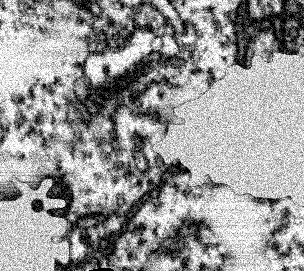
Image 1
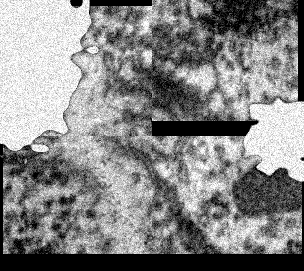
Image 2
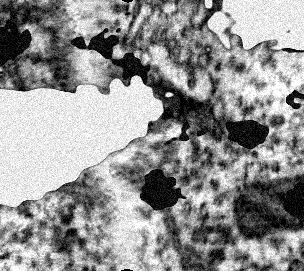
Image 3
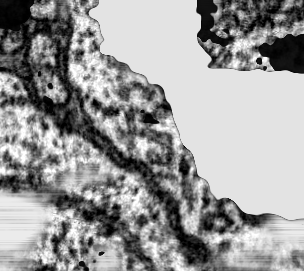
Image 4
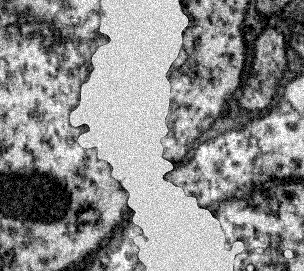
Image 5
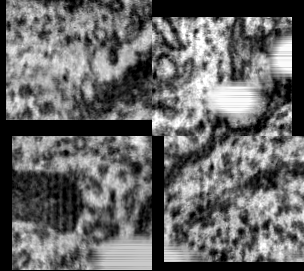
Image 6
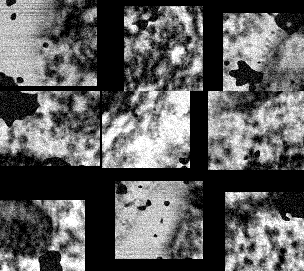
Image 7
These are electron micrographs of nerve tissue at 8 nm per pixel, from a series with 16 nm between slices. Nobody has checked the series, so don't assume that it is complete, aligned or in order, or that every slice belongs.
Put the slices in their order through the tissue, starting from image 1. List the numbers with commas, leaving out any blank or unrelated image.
1, 3, 6, 4, 7, 2, 5

